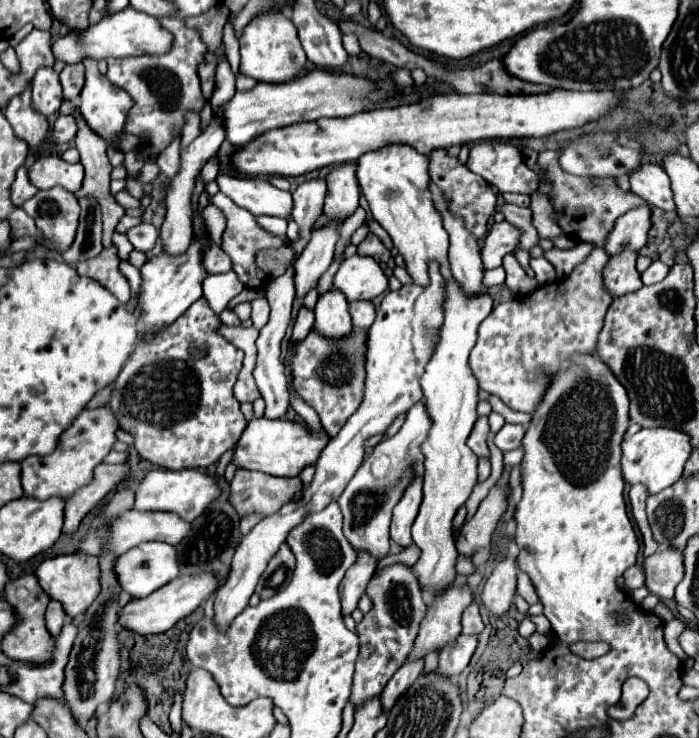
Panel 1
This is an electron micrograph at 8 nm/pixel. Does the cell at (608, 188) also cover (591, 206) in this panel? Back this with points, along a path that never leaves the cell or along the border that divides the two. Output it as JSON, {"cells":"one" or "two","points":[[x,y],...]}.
{"cells":"one","points":[[599,196]]}

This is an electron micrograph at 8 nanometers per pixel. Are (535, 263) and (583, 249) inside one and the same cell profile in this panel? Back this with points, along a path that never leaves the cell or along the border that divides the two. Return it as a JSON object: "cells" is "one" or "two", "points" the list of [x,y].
{"cells":"two","points":[[543,256],[554,266],[554,269],[556,269],[557,278]]}

